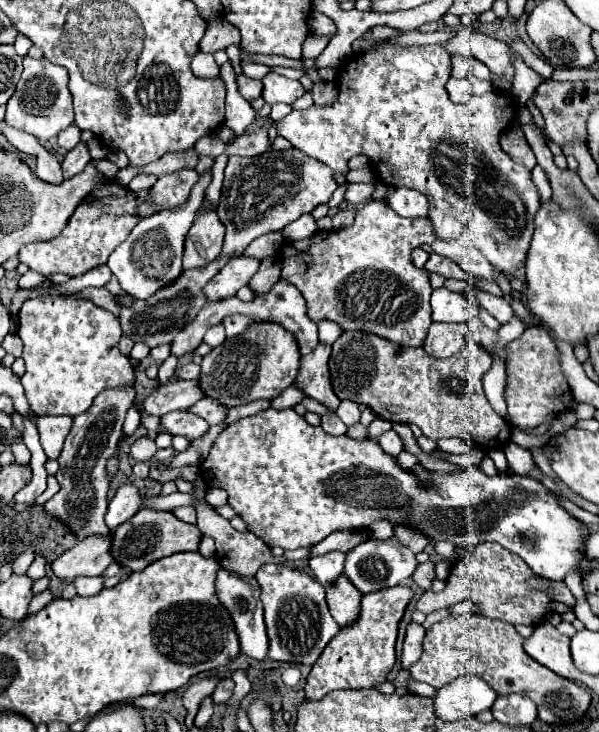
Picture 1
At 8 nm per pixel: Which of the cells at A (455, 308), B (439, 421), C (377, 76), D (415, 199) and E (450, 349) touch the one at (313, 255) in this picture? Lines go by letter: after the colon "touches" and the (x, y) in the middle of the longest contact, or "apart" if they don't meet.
A: touches (430, 305)
B: touches (383, 337)
C: touches (461, 242)
D: touches (400, 214)
E: touches (427, 334)

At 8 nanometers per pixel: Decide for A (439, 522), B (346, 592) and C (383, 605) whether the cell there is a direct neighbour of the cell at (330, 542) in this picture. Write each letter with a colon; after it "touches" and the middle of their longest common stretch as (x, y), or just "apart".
A: touches (339, 530)
B: apart
C: apart

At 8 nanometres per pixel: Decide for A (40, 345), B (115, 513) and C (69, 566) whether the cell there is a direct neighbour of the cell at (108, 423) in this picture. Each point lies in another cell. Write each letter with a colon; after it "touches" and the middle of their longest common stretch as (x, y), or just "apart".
A: touches (100, 392)
B: touches (104, 517)
C: touches (94, 534)

